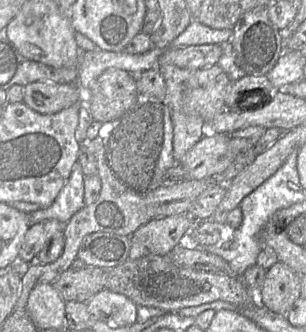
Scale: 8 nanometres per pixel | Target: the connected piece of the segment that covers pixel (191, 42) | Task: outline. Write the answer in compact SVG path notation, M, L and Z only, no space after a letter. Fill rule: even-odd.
M193 19L188 27L171 43L169 47L183 48L204 44L223 44L230 42L233 36L231 29L212 29Z

